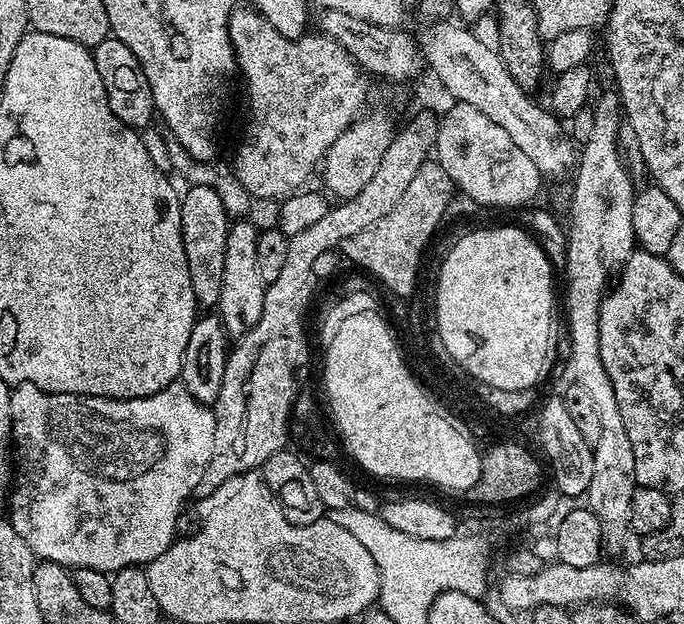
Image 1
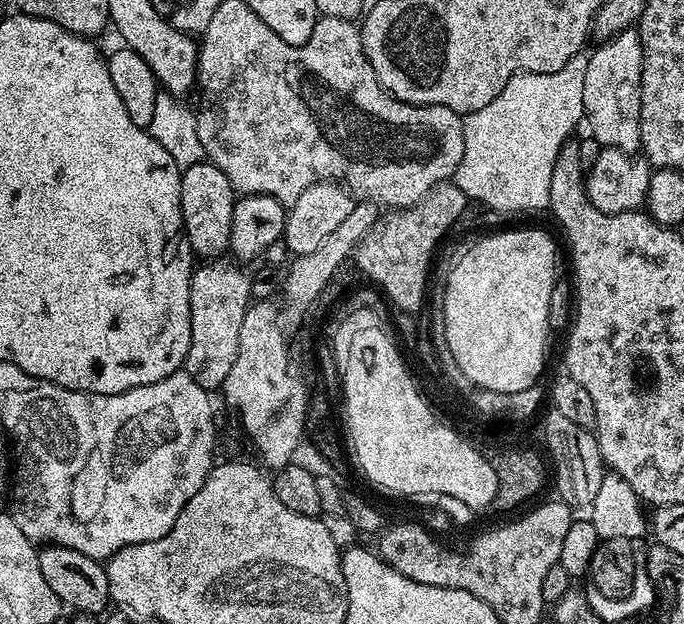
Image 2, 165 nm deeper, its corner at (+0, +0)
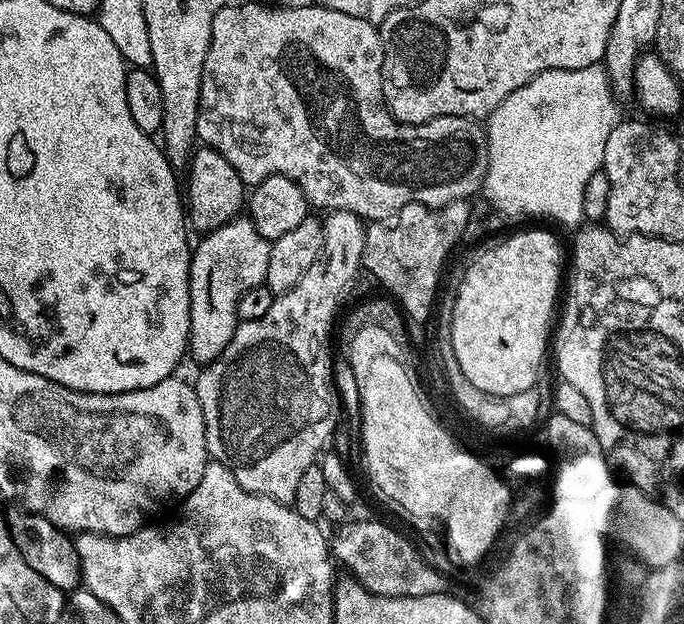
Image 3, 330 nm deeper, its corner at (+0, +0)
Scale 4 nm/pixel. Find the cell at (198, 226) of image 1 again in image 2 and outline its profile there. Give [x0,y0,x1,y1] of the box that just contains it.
[180,162,238,258]

